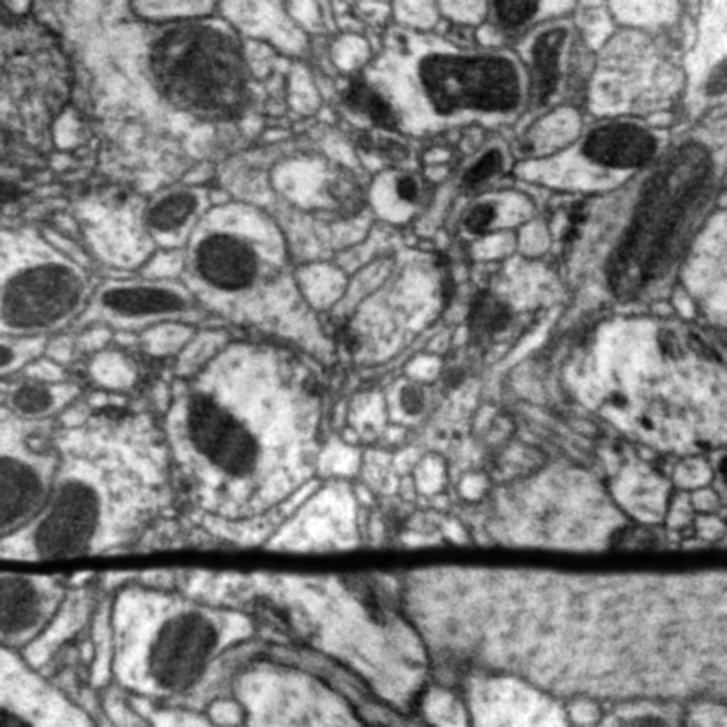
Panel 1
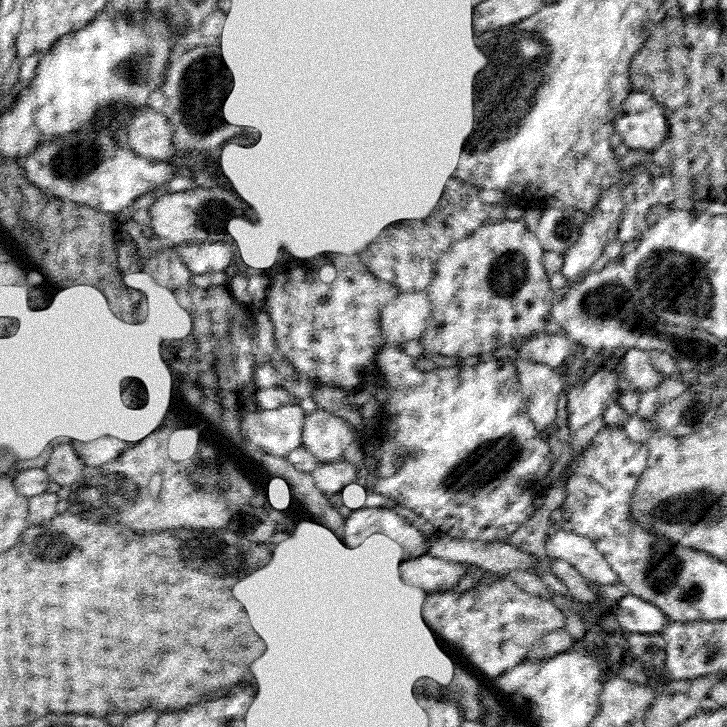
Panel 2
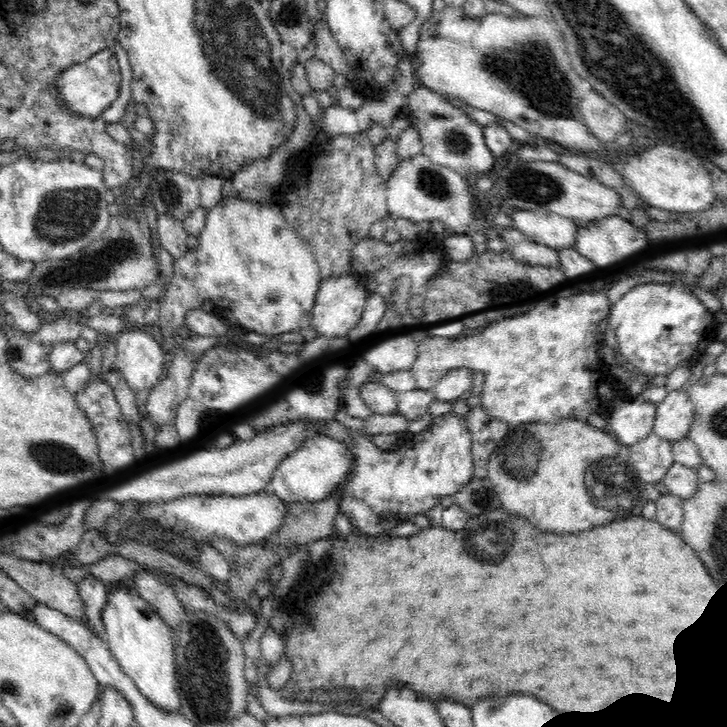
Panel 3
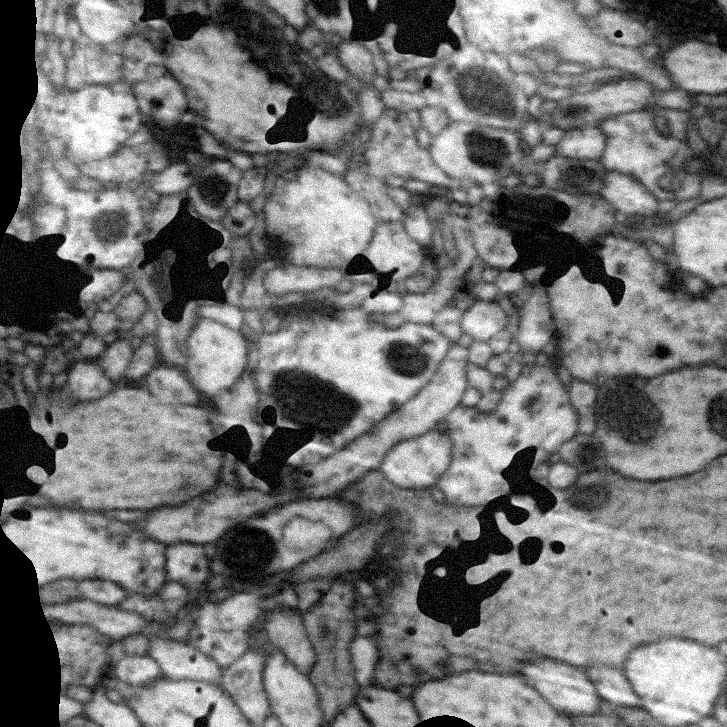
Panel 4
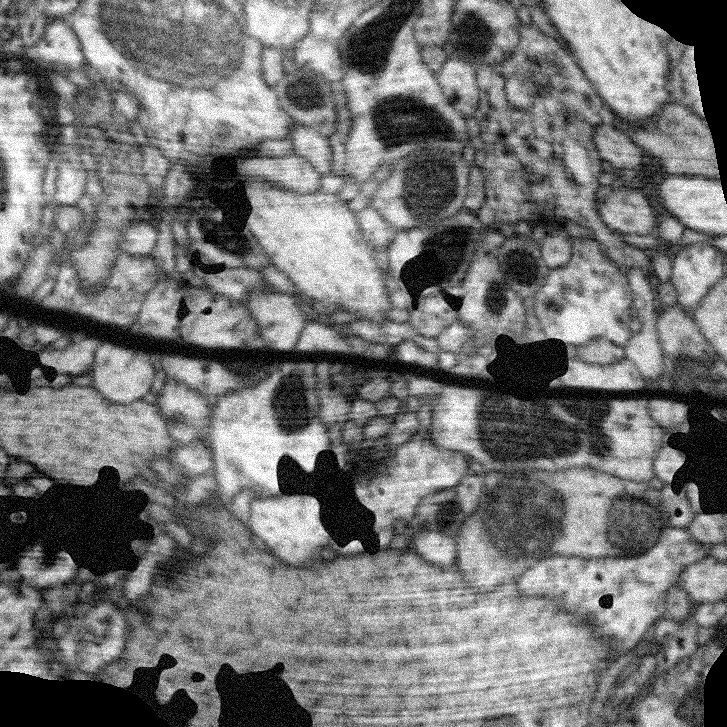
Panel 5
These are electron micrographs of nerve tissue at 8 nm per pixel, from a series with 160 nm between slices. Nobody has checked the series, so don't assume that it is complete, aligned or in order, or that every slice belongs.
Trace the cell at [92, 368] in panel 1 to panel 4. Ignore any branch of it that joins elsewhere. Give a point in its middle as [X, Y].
[216, 356]

